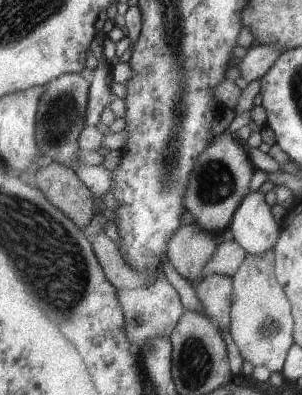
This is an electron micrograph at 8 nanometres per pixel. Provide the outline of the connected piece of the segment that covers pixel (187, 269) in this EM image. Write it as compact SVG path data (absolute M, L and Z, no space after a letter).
M192 223L181 227L170 240L168 256L170 264L197 288L202 282L205 265L213 258L217 249L224 243L219 241L221 234L205 230L201 225Z

